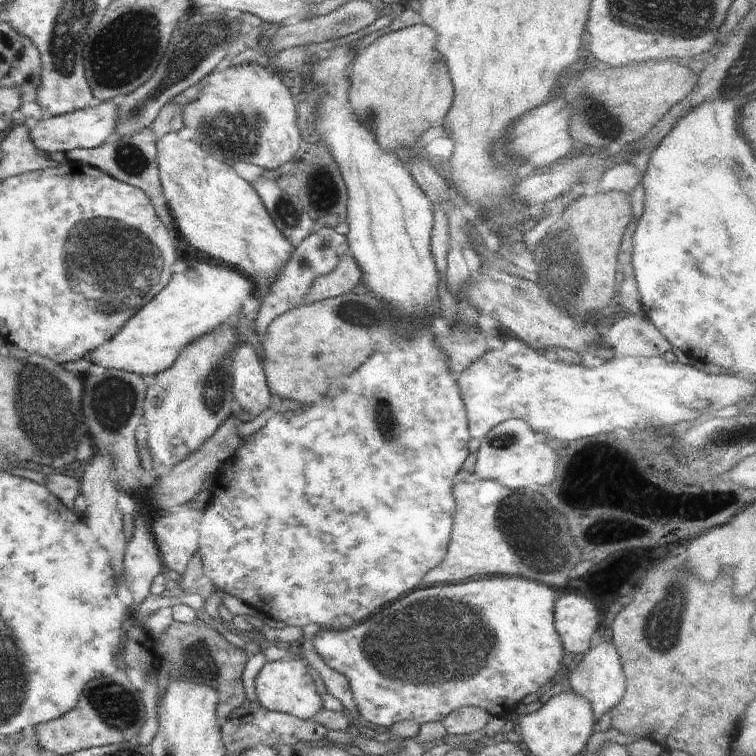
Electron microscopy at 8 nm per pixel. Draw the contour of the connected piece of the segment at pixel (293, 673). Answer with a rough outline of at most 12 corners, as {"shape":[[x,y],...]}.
{"shape":[[267,662],[255,678],[269,711],[310,720],[323,707],[307,667]]}

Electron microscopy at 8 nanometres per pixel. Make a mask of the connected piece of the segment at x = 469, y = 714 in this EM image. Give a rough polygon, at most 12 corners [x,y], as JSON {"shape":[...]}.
{"shape":[[462,707],[443,718],[444,733],[465,737],[493,716],[478,707]]}

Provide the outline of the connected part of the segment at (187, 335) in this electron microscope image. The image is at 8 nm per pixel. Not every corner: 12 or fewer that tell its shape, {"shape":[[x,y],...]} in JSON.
{"shape":[[202,260],[168,284],[93,364],[150,376],[236,320],[252,282]]}

